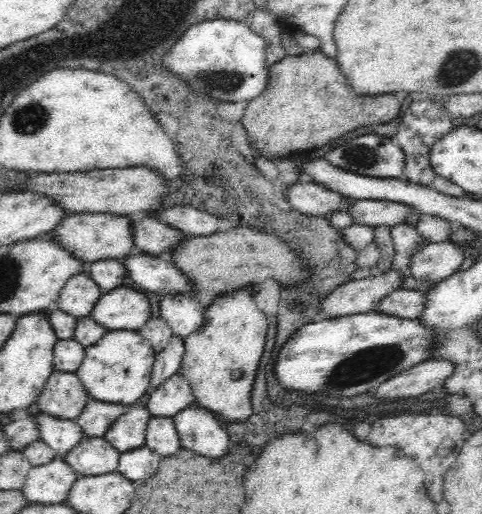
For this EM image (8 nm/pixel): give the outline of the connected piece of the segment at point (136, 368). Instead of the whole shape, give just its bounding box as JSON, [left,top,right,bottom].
[74,331,156,406]

